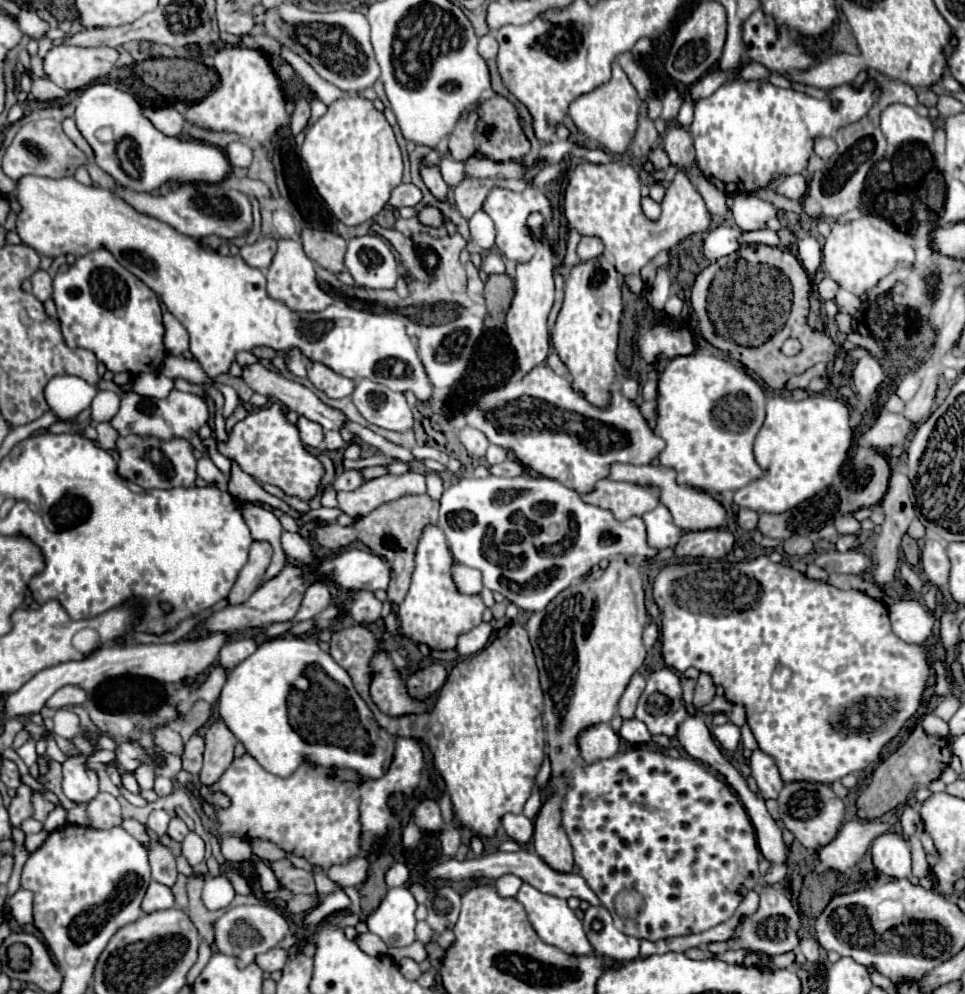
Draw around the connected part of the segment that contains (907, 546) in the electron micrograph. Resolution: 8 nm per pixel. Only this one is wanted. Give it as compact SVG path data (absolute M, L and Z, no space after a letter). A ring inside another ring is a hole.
M904 535L902 537L902 551L904 551L904 557L910 565L916 565L920 561L920 549L918 549L918 543L910 537L910 535Z

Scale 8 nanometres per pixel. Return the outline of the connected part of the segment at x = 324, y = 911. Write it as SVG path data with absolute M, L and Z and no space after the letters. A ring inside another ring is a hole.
M338 891L338 893L330 893L326 897L320 897L318 905L306 915L304 919L304 925L306 927L314 927L318 923L322 923L324 917L336 913L336 911L344 911L344 909L350 909L350 899L346 893Z

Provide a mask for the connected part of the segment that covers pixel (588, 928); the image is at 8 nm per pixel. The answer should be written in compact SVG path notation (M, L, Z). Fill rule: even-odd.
M600 905L600 907L590 907L584 913L584 931L594 947L594 951L616 959L616 961L632 961L638 957L638 947L640 941L634 937L624 935L614 927L612 915Z

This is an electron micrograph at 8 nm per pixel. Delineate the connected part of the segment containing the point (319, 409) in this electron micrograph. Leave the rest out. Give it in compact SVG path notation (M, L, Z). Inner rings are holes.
M260 363L244 369L242 379L250 385L252 391L286 405L290 411L304 415L310 421L320 423L324 429L342 429L344 415L336 409L326 407L310 389L304 385L284 379L278 373L268 371Z

